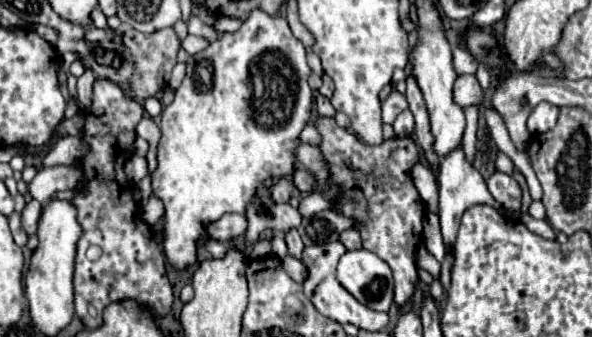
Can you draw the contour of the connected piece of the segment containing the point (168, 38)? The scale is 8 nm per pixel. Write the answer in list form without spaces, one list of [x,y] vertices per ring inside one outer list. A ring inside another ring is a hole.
[[[172,27],[154,31],[154,33],[140,33],[136,29],[126,29],[122,35],[124,45],[130,49],[132,59],[134,59],[134,73],[130,79],[130,95],[136,101],[146,101],[148,97],[156,97],[160,91],[168,87],[170,81],[170,71],[176,65],[176,55],[180,49],[180,39]]]

